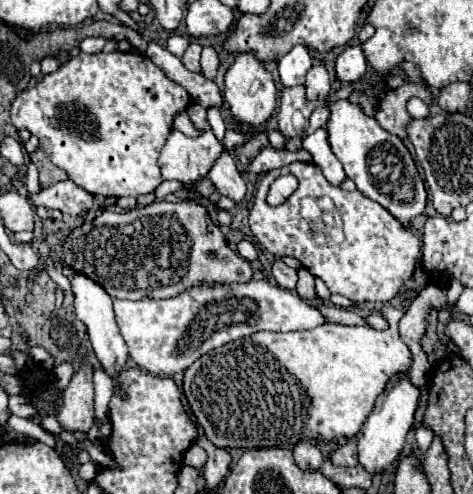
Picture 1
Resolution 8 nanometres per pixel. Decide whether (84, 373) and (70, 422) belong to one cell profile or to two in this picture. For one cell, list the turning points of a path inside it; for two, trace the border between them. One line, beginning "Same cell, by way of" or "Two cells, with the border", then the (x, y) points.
Same cell, by way of (75, 398)

